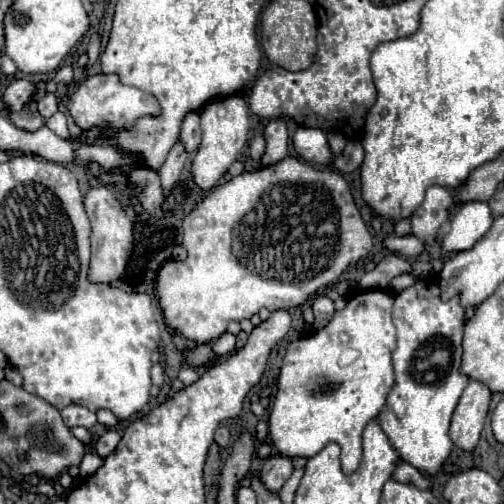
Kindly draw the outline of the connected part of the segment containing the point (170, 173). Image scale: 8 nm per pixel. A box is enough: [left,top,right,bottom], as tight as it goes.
[159,142,187,194]

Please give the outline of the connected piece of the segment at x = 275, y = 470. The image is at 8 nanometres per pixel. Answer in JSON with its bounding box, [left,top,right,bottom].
[261,454,293,492]

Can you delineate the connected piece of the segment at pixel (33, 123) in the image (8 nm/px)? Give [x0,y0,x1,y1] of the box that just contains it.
[21,102,45,130]

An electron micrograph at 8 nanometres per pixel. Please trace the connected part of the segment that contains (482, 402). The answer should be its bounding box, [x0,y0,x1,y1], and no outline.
[449,380,491,450]

